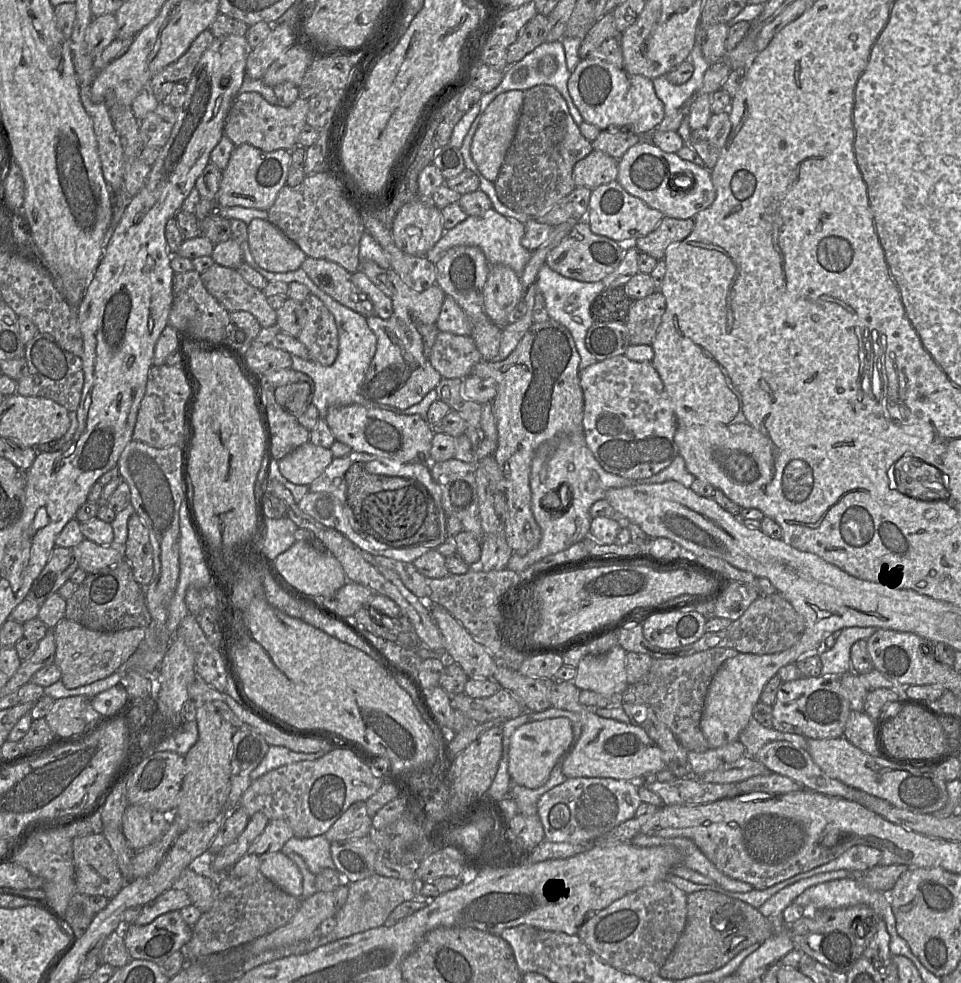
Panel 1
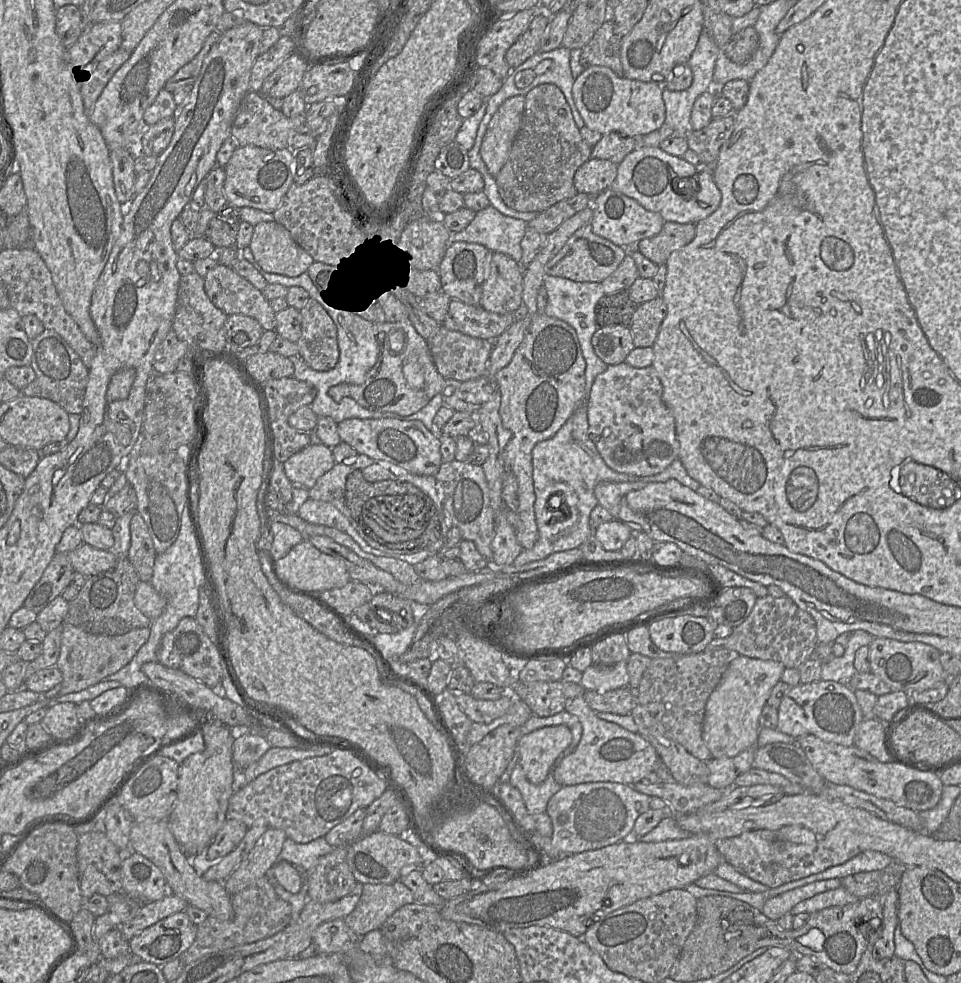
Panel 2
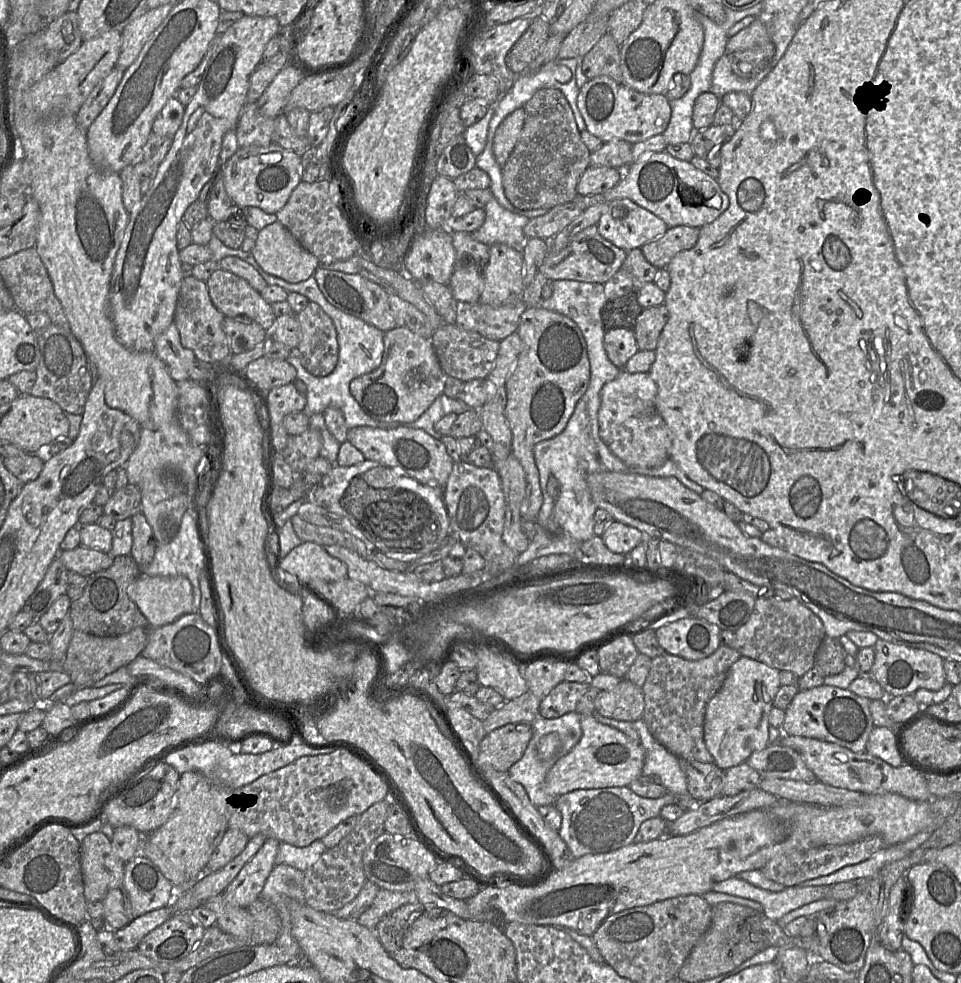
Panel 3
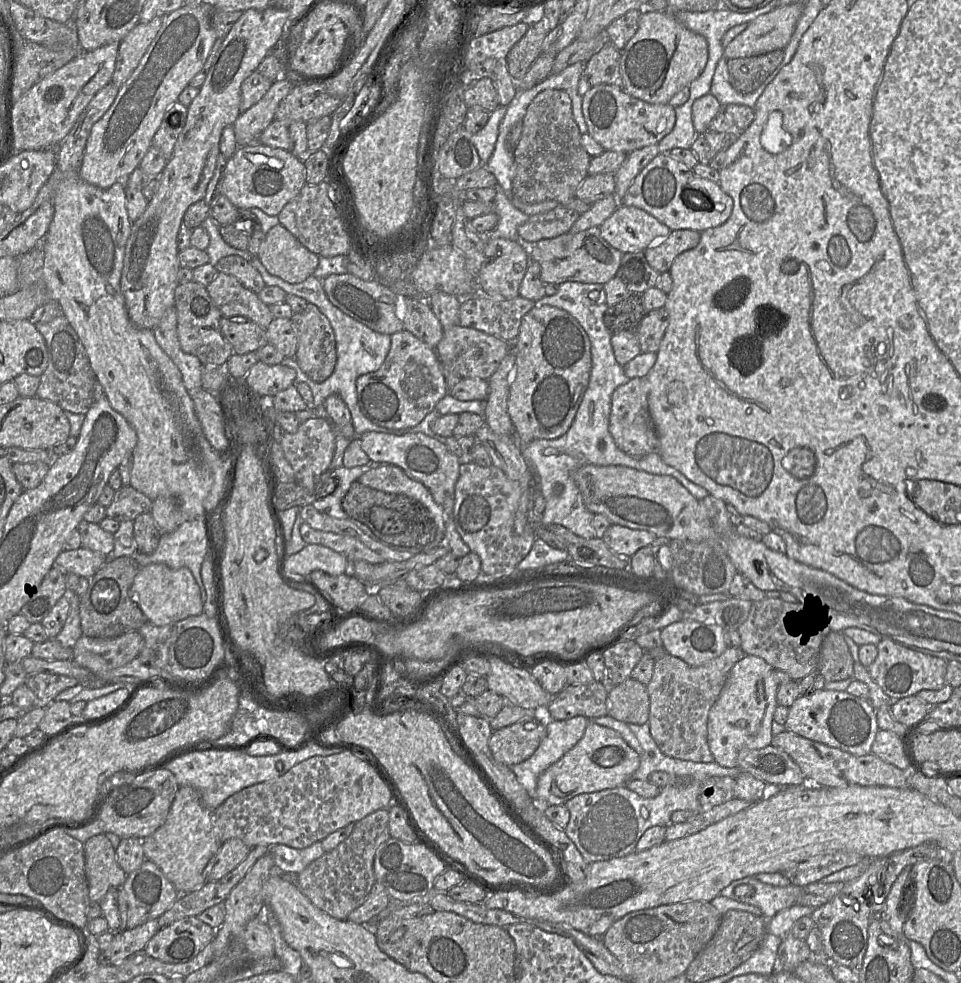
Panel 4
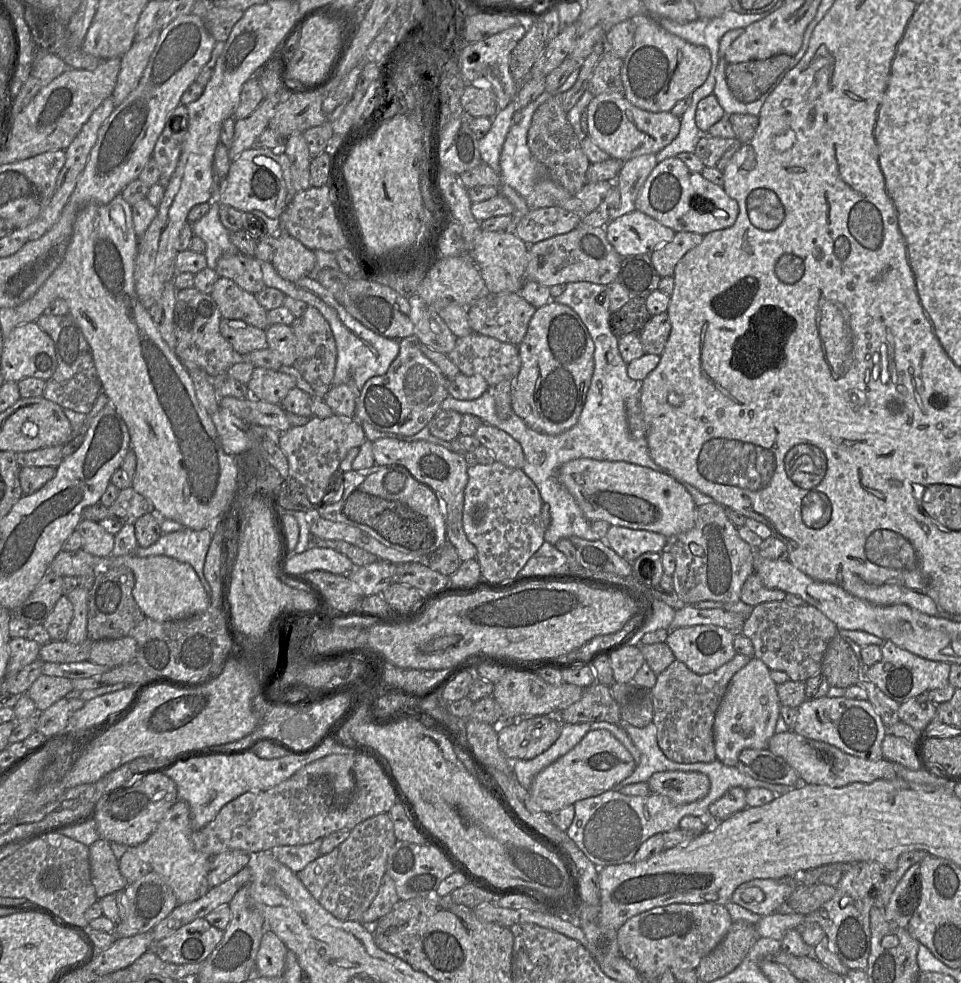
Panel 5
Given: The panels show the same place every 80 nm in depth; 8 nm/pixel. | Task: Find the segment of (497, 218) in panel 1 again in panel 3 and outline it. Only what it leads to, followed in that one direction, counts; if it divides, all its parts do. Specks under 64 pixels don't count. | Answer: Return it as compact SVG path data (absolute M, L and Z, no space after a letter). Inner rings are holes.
M495 198L484 207L485 221L471 235L477 241L490 246L496 243L505 244L521 251L526 241L523 232L530 219L511 213L503 208Z

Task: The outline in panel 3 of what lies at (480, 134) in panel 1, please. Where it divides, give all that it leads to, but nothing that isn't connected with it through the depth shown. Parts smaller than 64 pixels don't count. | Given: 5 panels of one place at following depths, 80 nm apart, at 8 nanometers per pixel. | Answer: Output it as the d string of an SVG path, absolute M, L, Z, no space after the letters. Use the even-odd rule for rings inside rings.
M524 107L509 114L498 126L493 139L493 155L496 162L503 167L513 152L525 122Z

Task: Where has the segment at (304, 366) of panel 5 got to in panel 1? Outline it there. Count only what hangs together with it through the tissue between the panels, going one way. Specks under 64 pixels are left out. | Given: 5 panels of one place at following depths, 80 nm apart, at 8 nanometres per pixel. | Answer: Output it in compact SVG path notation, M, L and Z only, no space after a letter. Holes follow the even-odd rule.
M310 293L303 301L305 321L297 336L308 351L308 359L324 366L332 365L339 352L335 318L326 305Z

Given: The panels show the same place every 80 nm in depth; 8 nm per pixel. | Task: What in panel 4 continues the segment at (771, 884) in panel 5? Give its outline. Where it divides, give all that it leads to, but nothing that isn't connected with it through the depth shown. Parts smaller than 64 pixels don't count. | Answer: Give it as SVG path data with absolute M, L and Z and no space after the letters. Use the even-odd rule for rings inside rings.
M746 877L730 883L721 891L721 896L758 907L762 916L768 920L780 911L796 905L800 889L800 886L795 885L775 887L757 880L756 877ZM741 885L751 886L754 895L737 896L735 890Z

